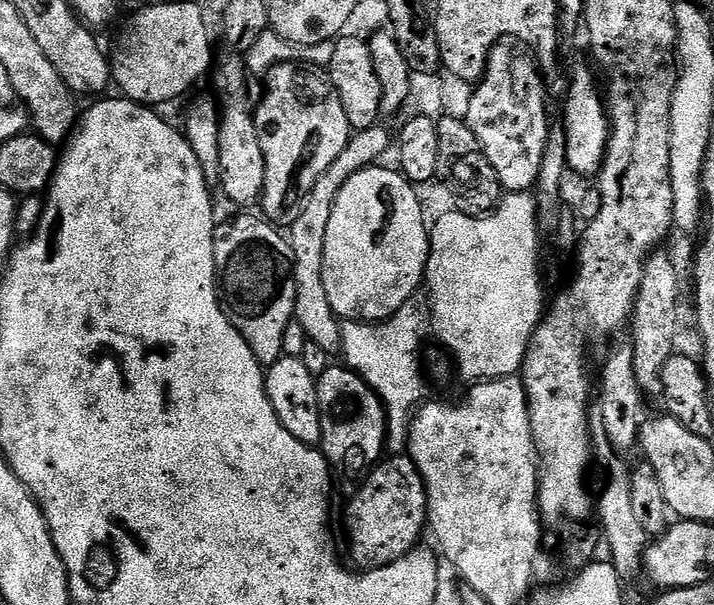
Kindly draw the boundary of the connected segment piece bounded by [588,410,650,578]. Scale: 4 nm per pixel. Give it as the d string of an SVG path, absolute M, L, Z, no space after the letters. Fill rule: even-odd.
M596 410L589 415L588 429L592 435L592 455L595 467L605 472L604 480L608 485L604 493L598 496L598 514L600 510L600 524L604 527L604 540L608 543L610 563L616 567L621 577L628 578L635 572L639 573L644 566L644 552L648 549L650 537L642 524L633 515L631 506L631 482L629 471L624 470L621 455L610 446L610 438L606 438L606 422L600 411Z

